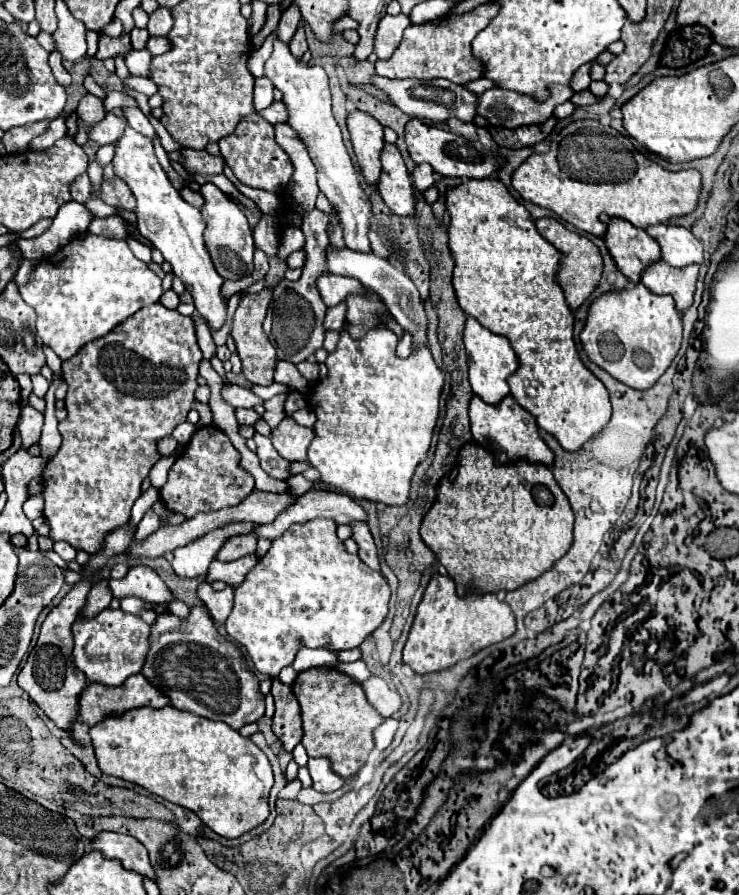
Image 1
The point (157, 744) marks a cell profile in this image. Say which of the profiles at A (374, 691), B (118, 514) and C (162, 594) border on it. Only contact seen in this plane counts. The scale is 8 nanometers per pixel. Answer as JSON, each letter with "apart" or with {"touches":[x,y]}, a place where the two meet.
{"A":"apart","B":"apart","C":"apart"}

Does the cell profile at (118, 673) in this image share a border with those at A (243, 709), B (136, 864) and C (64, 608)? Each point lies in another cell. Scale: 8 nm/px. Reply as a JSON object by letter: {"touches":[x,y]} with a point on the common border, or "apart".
{"A":{"touches":[147,650]},"B":"apart","C":{"touches":[72,655]}}

